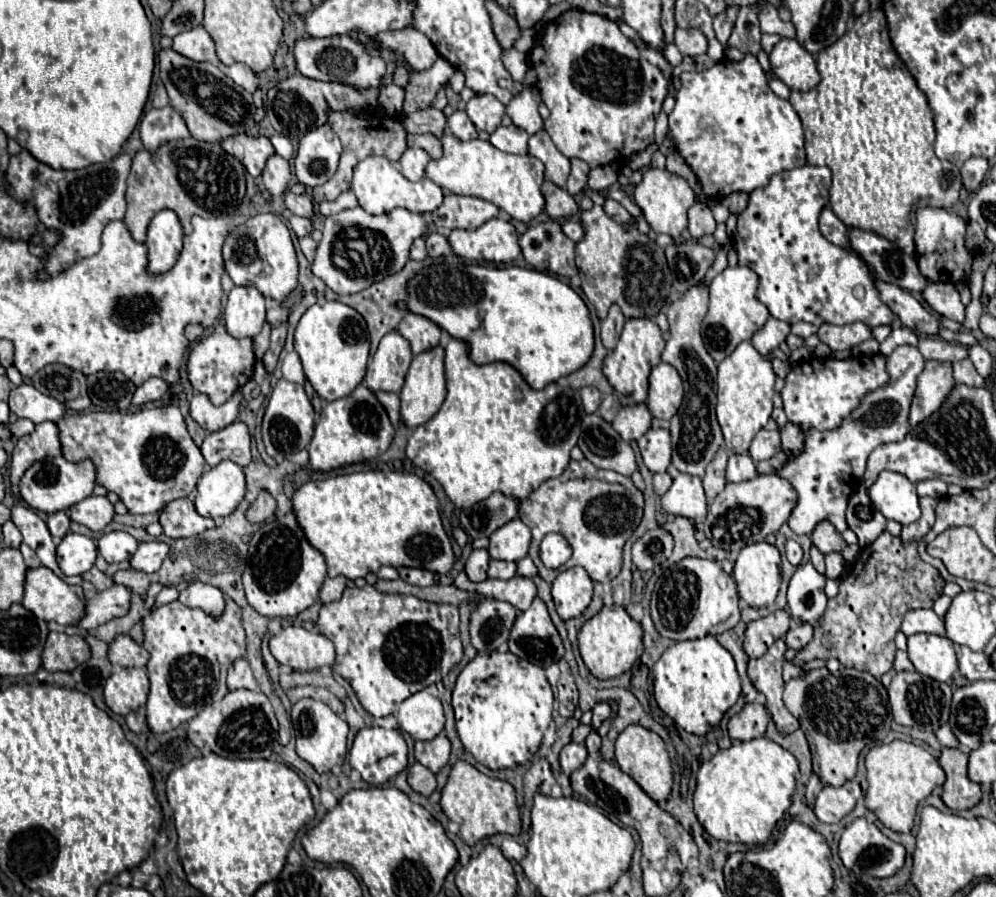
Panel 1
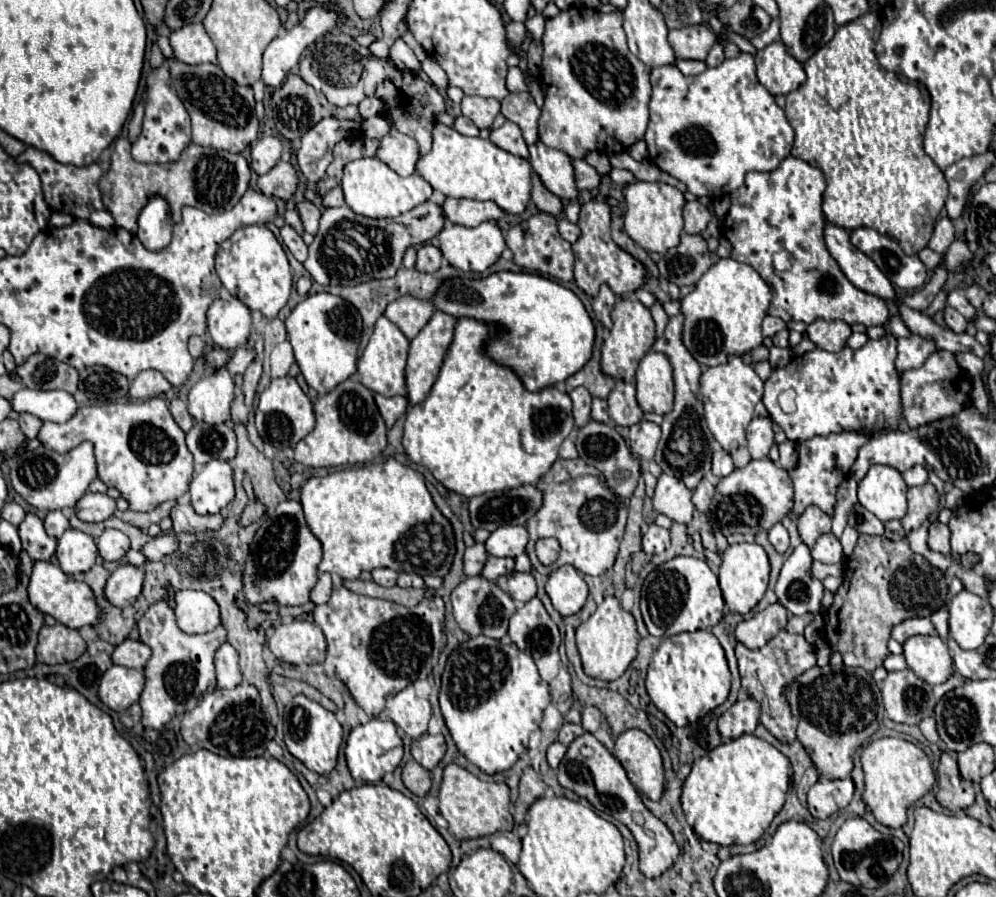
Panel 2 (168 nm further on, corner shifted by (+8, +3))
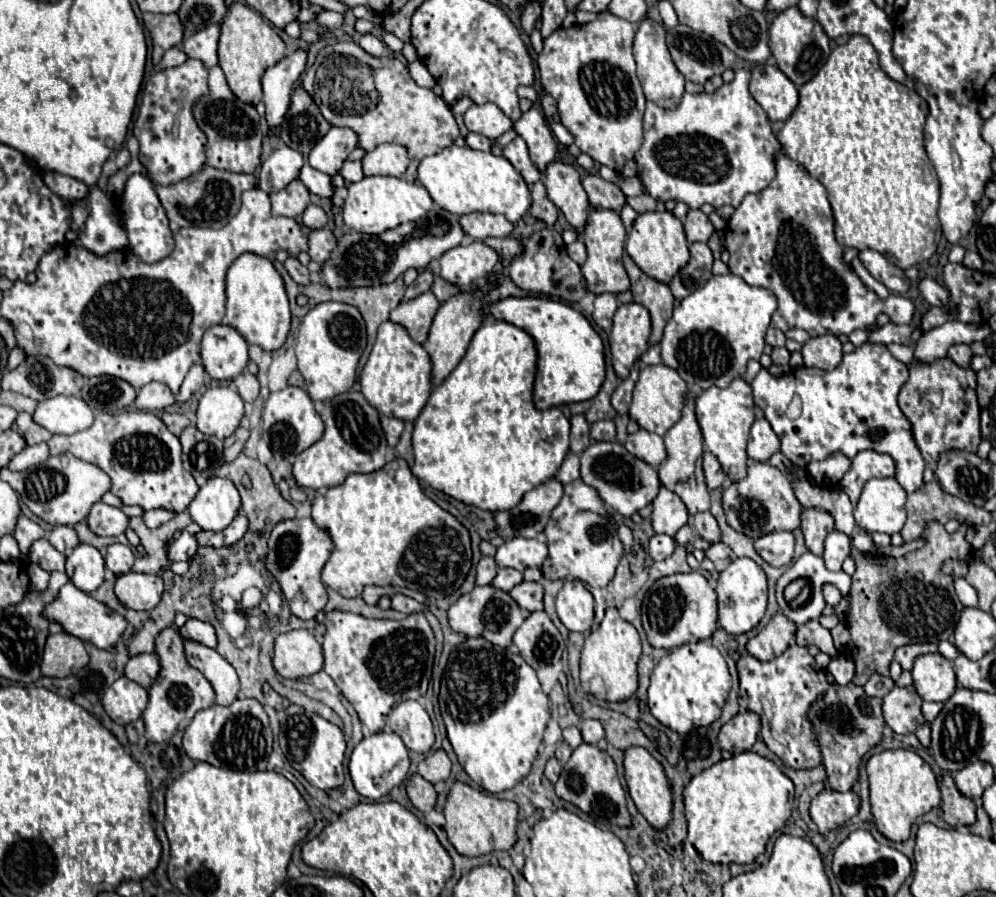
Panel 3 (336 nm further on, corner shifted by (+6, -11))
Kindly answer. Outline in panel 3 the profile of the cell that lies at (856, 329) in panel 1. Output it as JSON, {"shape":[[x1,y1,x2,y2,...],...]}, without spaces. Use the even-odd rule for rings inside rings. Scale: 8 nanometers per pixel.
{"shape":[[818,336,802,344,800,354,804,358,804,366,834,370,842,360,842,344,836,336]]}

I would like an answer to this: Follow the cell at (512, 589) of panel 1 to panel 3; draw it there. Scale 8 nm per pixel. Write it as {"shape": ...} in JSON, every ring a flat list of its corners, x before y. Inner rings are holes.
{"shape":[[522,582,510,592,510,596,520,604,520,608,524,608,528,612,536,612,536,610,544,608,544,604,542,604,544,590,538,582]]}

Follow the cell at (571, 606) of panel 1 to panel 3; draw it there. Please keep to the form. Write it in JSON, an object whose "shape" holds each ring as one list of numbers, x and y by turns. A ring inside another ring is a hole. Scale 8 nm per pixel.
{"shape":[[566,580,556,598,556,612,572,632,588,632,594,620,594,596,580,580]]}

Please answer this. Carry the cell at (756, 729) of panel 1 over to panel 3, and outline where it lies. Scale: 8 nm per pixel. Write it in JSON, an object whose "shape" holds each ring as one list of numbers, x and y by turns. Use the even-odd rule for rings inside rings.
{"shape":[[740,712,722,726,722,730,718,734,718,742,720,742,722,750,740,754,754,746,754,742,758,740,758,732,760,732,758,714]]}

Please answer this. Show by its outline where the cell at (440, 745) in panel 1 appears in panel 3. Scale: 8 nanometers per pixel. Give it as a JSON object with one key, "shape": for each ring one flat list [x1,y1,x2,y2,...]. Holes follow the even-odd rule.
{"shape":[[436,750,434,754,426,756,420,764,418,764,418,774,422,778,426,778,428,782,436,784,440,780,446,780,450,776,450,768,452,762,448,758,448,754,444,750]]}

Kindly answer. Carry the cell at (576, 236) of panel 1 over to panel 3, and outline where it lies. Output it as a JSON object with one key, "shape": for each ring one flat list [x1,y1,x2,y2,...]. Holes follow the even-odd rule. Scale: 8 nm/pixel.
{"shape":[[578,238,574,244,570,244,568,248,568,256,576,262,576,264,584,264,586,262,586,246,584,246,584,242,582,242,582,238]]}

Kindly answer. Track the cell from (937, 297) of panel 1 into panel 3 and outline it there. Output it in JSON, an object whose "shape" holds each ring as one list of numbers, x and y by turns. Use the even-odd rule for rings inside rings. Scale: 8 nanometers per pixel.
{"shape":[[956,344,954,348,948,350,948,356,950,356,958,366,968,368,968,366,970,366,970,360,972,360,974,354,972,354,972,350,970,350,968,344]]}

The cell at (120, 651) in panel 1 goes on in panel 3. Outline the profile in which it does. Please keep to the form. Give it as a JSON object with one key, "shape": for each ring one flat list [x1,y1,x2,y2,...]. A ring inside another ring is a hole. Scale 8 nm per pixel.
{"shape":[[138,654,138,656,132,656,130,662,126,664,126,678,134,680,136,684,144,686,144,688,150,688,152,682,158,678,158,672,160,672,160,662,156,658,156,654]]}

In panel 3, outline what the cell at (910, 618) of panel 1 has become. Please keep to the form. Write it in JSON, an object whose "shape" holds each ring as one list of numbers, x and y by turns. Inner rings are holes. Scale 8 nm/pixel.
{"shape":[[910,644,910,646,902,646,896,650,894,660,902,666,902,670,912,670,912,664,918,656,928,654,928,652,936,652,938,646,936,644]]}

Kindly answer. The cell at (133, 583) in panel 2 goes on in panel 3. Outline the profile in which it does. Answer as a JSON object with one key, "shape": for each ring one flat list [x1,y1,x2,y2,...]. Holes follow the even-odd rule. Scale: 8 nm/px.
{"shape":[[122,574,116,582,116,596,132,610,152,610,164,592,162,576,154,574]]}

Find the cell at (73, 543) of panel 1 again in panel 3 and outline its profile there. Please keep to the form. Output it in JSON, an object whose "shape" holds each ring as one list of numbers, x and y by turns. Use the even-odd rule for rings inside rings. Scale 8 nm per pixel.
{"shape":[[78,544,66,560,66,574,82,592,94,592,104,582,104,558,88,544]]}

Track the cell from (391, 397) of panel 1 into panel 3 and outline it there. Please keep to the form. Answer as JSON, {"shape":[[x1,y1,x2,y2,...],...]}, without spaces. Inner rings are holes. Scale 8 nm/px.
{"shape":[[382,416,380,422,382,422,382,430,384,430,384,434,386,434,388,446,394,448,394,446,398,444,398,438,400,438,402,430,404,430,404,422,398,420,398,418,386,418,386,416]]}

